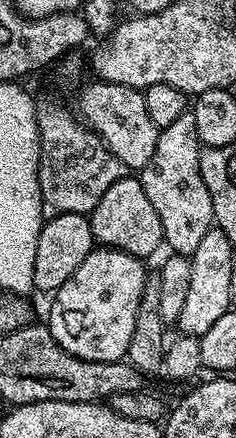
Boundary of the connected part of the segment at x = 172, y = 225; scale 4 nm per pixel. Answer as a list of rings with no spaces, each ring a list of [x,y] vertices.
[[[186,110],[171,122],[171,126],[158,131],[155,154],[151,154],[151,162],[139,172],[143,191],[147,193],[151,206],[155,206],[155,214],[159,214],[165,235],[164,247],[169,247],[168,251],[178,256],[193,256],[203,234],[215,224],[211,194],[207,194],[207,182],[203,182],[199,170],[202,147],[193,113]]]

